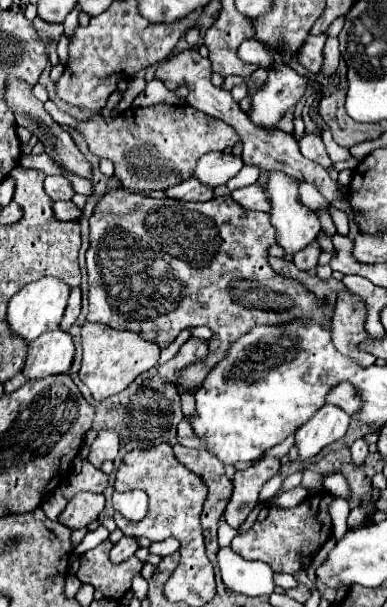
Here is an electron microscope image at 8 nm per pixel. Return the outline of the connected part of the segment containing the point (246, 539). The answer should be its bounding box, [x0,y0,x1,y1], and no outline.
[230,491,334,575]

